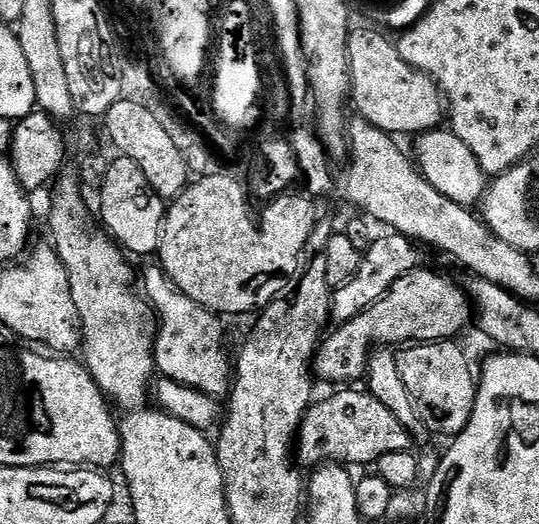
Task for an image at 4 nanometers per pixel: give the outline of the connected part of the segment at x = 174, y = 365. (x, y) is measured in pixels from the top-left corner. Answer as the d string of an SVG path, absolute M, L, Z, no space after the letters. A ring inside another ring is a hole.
M153 264L145 274L143 294L155 315L157 331L153 361L156 373L162 378L170 378L210 394L212 398L228 395L231 389L231 358L225 355L225 346L221 343L222 319L182 294L157 264Z

